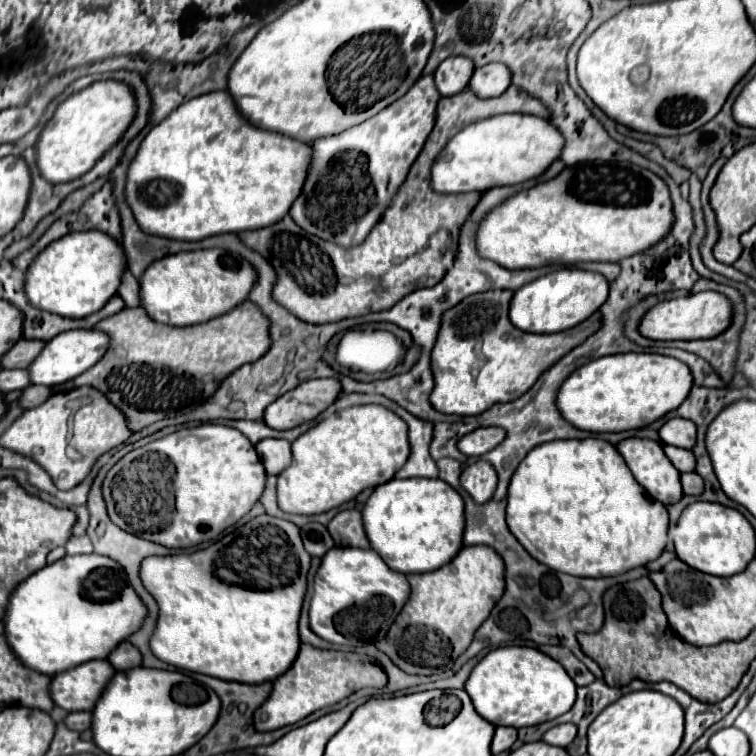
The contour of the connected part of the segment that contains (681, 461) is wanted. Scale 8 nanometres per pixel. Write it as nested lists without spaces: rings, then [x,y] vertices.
[[[663,446],[667,458],[679,472],[693,472],[695,470],[695,456],[691,450],[685,448],[673,448],[673,446]]]

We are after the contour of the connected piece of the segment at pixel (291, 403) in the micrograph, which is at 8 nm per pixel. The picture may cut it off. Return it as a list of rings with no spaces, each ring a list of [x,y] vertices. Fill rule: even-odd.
[[[337,378],[307,380],[297,388],[289,390],[277,398],[265,410],[265,424],[275,430],[289,430],[315,420],[323,410],[327,410],[341,394],[341,382]]]

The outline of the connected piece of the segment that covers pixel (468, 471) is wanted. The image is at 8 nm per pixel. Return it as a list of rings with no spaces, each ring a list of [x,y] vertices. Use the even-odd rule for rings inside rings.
[[[477,460],[463,470],[461,486],[473,496],[473,500],[485,502],[493,498],[493,492],[497,488],[497,472],[489,462]]]

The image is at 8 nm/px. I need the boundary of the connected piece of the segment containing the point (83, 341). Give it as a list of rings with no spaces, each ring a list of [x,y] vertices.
[[[67,330],[59,334],[57,338],[49,340],[45,350],[37,356],[37,360],[27,368],[31,376],[31,384],[43,384],[43,386],[57,386],[63,384],[85,370],[89,370],[97,360],[109,350],[109,336],[99,330]]]

